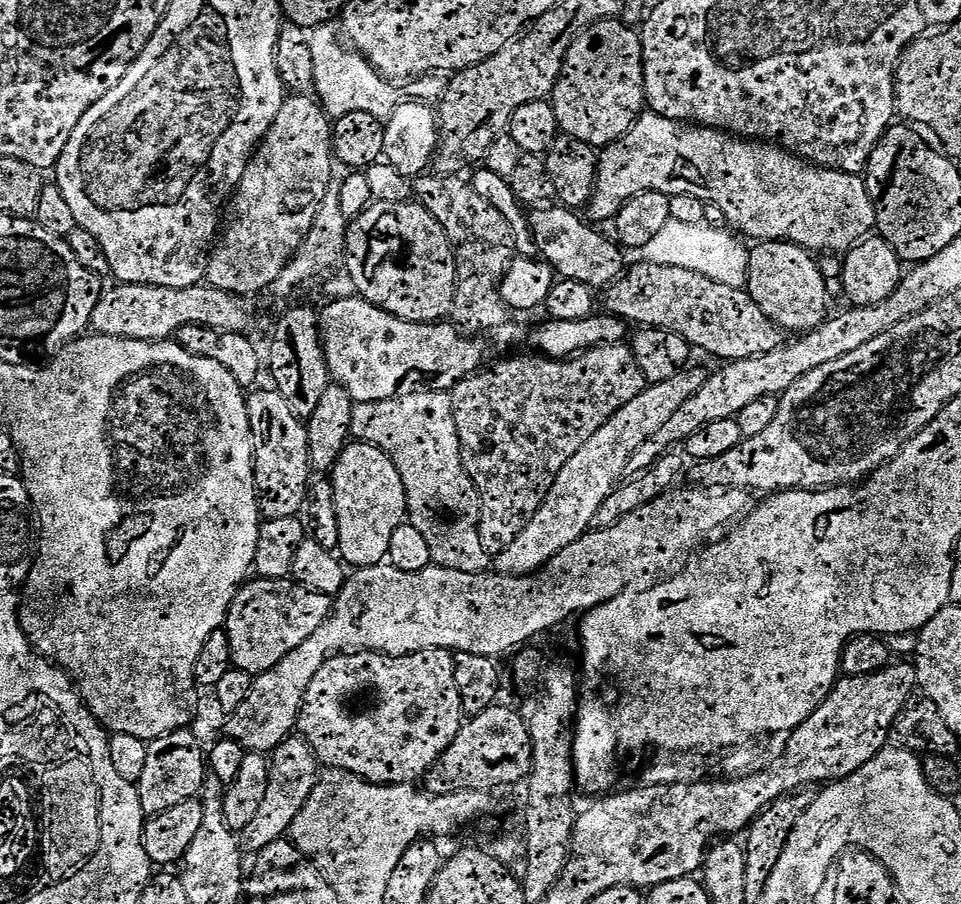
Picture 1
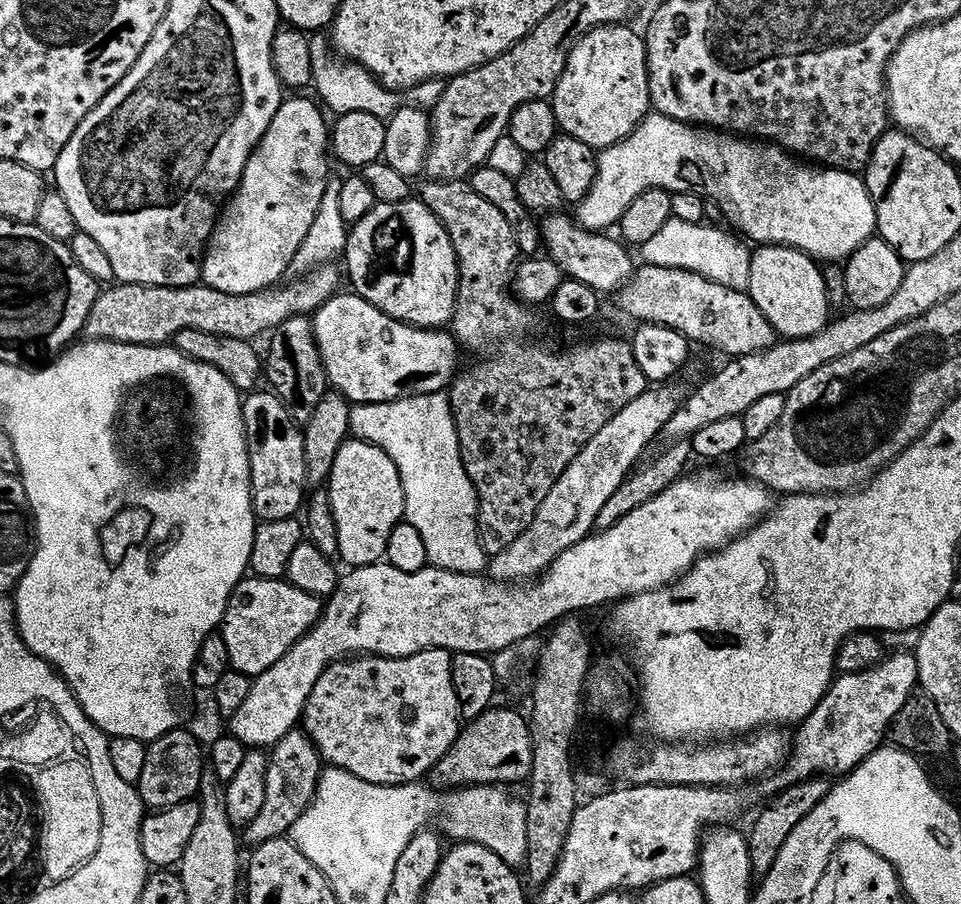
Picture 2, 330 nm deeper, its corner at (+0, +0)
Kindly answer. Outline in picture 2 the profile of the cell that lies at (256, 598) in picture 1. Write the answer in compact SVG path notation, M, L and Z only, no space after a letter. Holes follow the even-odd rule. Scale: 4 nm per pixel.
M245 578L232 591L228 599L228 609L224 611L222 625L223 646L228 651L228 663L233 673L240 673L249 678L261 676L274 662L278 662L300 641L307 632L312 631L324 614L325 601L301 588L295 588L287 579Z

